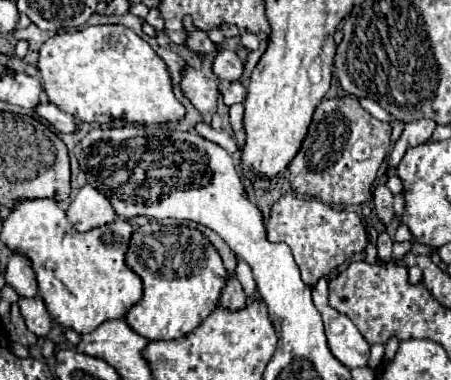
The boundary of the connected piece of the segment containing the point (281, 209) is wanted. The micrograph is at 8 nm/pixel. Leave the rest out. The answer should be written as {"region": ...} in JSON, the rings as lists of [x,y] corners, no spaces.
{"region":[[[292,192],[284,194],[272,206],[266,228],[268,228],[268,240],[286,242],[292,248],[294,260],[302,272],[302,280],[308,286],[314,286],[320,276],[330,278],[336,266],[346,262],[354,252],[366,250],[368,244],[368,240],[362,238],[362,234],[366,234],[364,222],[356,212],[334,210],[332,206],[316,198],[302,198]]]}

